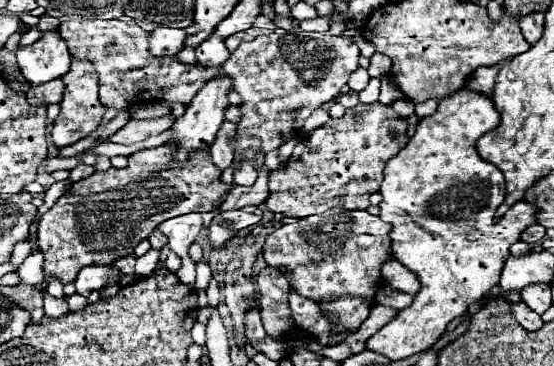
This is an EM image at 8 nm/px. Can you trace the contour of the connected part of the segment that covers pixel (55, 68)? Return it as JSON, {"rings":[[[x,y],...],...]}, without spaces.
{"rings":[[[45,32],[41,40],[31,46],[19,46],[17,62],[21,74],[33,86],[63,78],[71,66],[71,54],[59,32]]]}

